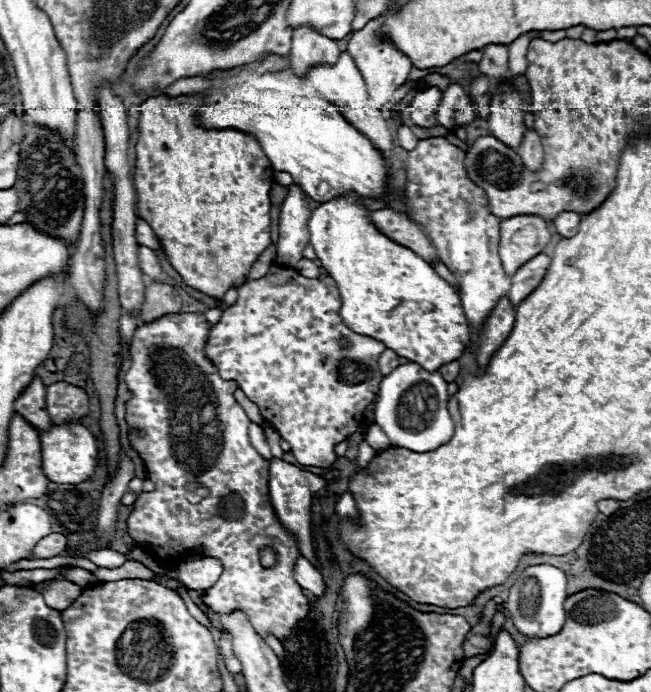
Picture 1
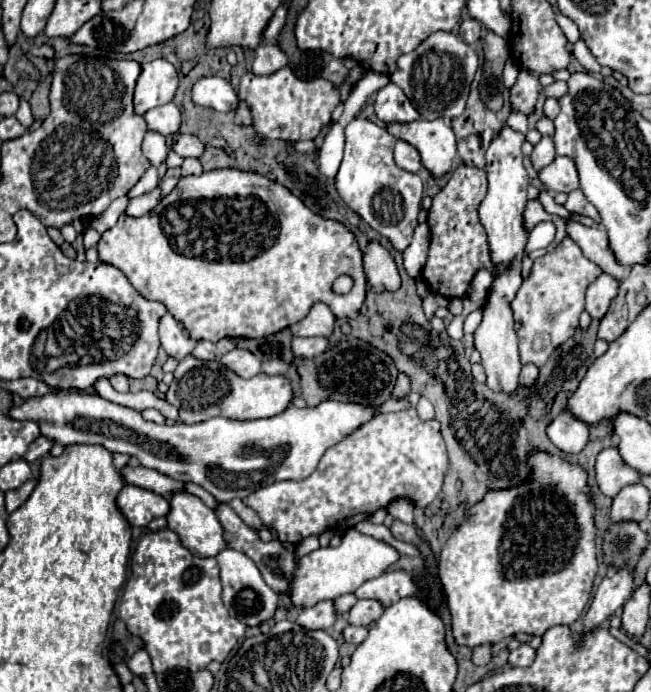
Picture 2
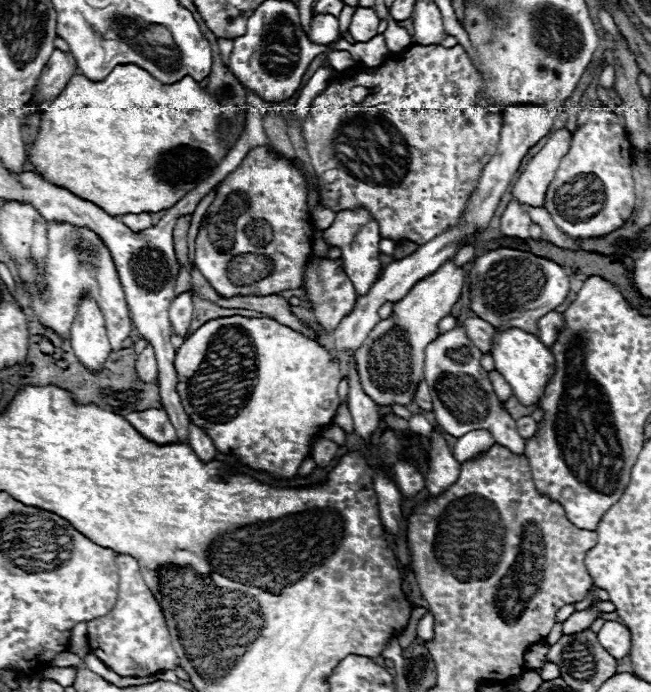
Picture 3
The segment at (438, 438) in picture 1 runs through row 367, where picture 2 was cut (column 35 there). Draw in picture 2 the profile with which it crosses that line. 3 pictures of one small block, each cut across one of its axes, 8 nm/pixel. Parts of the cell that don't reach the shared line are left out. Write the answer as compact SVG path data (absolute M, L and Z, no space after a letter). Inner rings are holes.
M58 392L44 398L32 398L22 406L14 406L10 412L16 420L36 420L40 432L52 438L58 444L98 444L110 452L122 452L128 456L136 456L142 466L154 468L160 474L166 474L180 482L196 482L204 490L208 490L218 502L230 502L232 498L246 498L254 490L268 486L272 482L282 480L304 480L308 478L322 454L358 430L362 424L370 422L376 416L376 406L358 404L358 402L338 402L338 400L324 400L318 406L296 408L288 406L284 412L260 418L260 420L228 420L228 418L210 418L200 424L154 424L146 422L140 412L104 400L100 396L88 396L78 392Z

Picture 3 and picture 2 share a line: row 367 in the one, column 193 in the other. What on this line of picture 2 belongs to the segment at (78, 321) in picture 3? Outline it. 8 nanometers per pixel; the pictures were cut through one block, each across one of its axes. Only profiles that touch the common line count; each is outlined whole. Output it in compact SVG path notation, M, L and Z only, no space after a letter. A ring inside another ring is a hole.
M202 76L192 86L192 102L204 108L214 108L218 112L226 112L236 108L238 96L232 86L218 76Z

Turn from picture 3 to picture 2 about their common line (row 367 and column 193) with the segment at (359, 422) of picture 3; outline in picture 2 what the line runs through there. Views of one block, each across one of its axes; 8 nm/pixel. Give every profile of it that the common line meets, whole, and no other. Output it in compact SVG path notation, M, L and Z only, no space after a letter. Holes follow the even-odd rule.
M200 340L196 344L196 348L192 350L192 356L198 360L214 360L216 356L216 344L208 342L208 340Z

